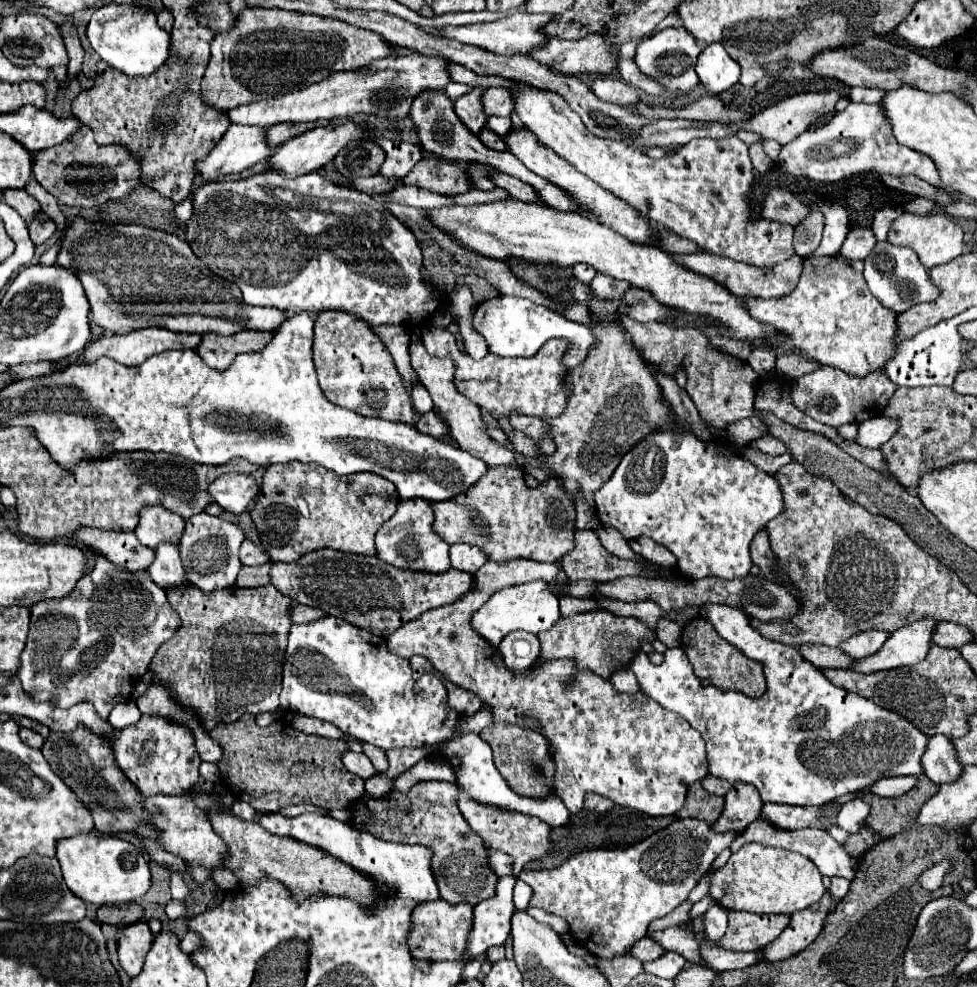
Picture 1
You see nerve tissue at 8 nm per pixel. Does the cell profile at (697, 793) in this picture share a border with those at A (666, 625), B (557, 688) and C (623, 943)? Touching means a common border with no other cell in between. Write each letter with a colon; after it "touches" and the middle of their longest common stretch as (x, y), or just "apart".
A: apart
B: touches (685, 795)
C: touches (696, 818)

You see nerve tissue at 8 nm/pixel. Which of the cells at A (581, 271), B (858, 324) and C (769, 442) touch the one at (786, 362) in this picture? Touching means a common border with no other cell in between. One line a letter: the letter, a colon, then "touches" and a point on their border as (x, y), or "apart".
A: apart
B: touches (801, 355)
C: apart

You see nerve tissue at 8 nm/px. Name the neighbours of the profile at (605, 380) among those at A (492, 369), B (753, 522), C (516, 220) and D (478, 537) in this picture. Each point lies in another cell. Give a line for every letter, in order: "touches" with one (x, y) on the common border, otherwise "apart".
A: touches (569, 396)
B: touches (629, 450)
C: touches (614, 277)
D: touches (562, 482)

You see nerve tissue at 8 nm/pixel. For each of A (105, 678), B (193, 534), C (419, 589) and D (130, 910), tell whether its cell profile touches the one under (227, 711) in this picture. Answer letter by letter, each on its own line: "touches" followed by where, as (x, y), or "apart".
A: touches (174, 633)
B: touches (211, 590)
C: touches (281, 592)
D: apart

